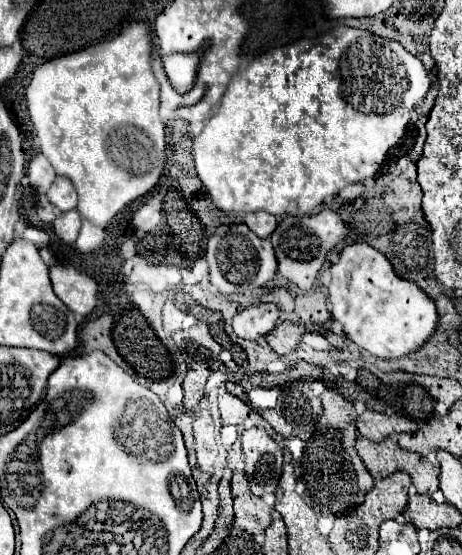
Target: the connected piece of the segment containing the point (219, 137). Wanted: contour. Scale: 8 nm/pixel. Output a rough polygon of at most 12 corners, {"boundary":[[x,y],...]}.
{"boundary":[[337,26],[192,130],[217,208],[309,214],[379,170],[431,78]]}

